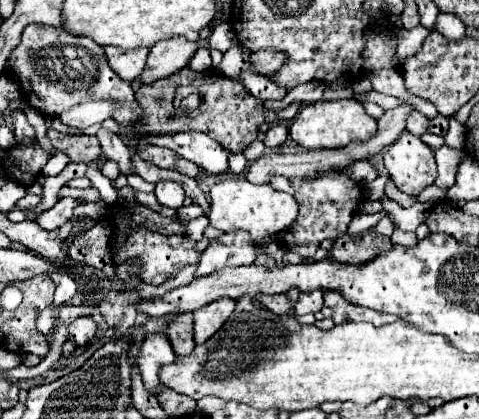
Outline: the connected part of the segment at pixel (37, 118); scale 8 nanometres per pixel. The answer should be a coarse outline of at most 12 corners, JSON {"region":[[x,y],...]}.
{"region":[[35,109],[25,114],[36,131],[37,142],[50,153],[43,114]]}

